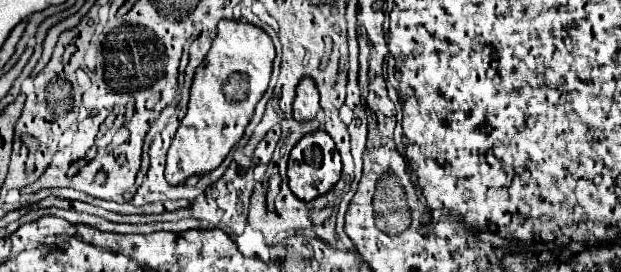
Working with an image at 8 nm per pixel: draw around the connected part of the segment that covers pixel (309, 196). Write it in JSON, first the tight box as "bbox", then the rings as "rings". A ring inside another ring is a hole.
{"bbox":[288,131,342,201],"rings":[[[324,131],[310,133],[302,137],[300,143],[290,153],[290,161],[288,161],[290,191],[302,201],[312,201],[328,193],[336,185],[336,181],[340,179],[340,171],[342,171],[342,161],[340,161],[340,155],[336,151],[332,137],[328,137]]]}

